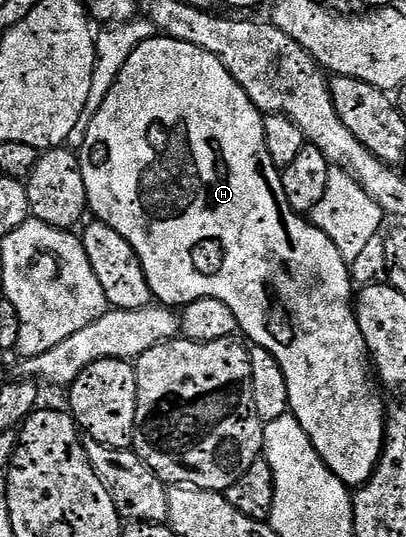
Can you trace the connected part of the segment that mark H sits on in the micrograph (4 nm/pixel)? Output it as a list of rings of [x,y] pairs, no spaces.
[[[158,34],[152,40],[142,42],[142,46],[134,49],[130,58],[124,61],[110,94],[106,94],[106,102],[102,102],[102,110],[94,114],[94,122],[87,124],[83,132],[84,145],[78,148],[78,159],[82,182],[86,182],[91,215],[116,230],[137,252],[153,297],[164,306],[185,306],[198,299],[217,299],[218,302],[225,303],[233,311],[239,331],[243,334],[245,332],[253,340],[251,343],[255,347],[270,350],[278,366],[282,366],[282,374],[286,374],[286,390],[290,390],[288,407],[291,415],[296,416],[302,430],[306,430],[322,462],[326,462],[326,466],[342,483],[349,486],[365,484],[374,474],[380,455],[384,452],[386,404],[384,408],[379,394],[376,393],[377,385],[370,375],[370,360],[366,355],[362,330],[358,330],[354,283],[349,264],[342,258],[338,246],[334,246],[334,242],[326,238],[326,234],[322,234],[322,230],[318,230],[311,219],[295,212],[290,202],[286,202],[286,190],[282,190],[280,177],[281,169],[274,166],[274,158],[270,158],[270,150],[266,150],[264,116],[254,106],[254,102],[250,102],[246,90],[242,90],[242,86],[234,82],[226,66],[222,66],[222,62],[214,58],[214,54],[198,46],[190,46],[190,42],[171,40],[169,36]]]

